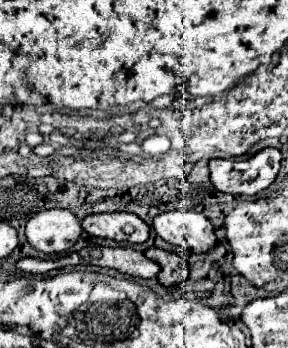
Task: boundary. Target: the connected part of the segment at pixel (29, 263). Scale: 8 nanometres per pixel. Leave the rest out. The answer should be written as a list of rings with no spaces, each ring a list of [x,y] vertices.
[[[22,258],[22,260],[18,260],[16,266],[28,274],[46,274],[46,272],[50,272],[50,268],[62,268],[56,262],[52,266],[50,260],[40,260],[40,258]]]

